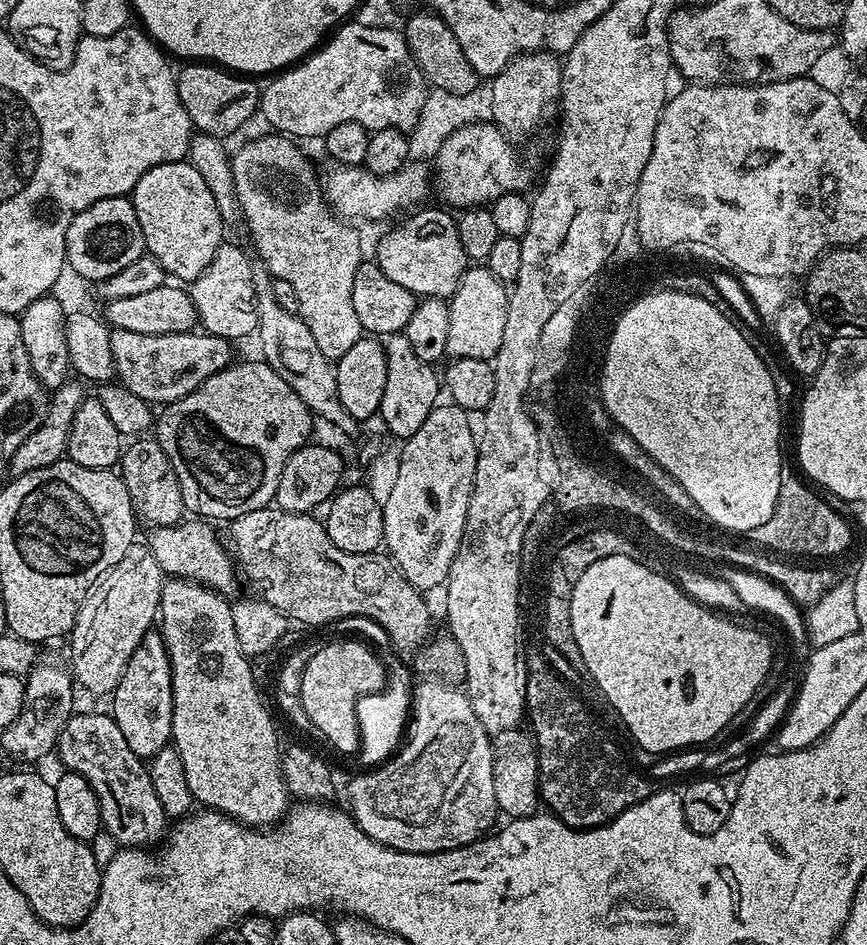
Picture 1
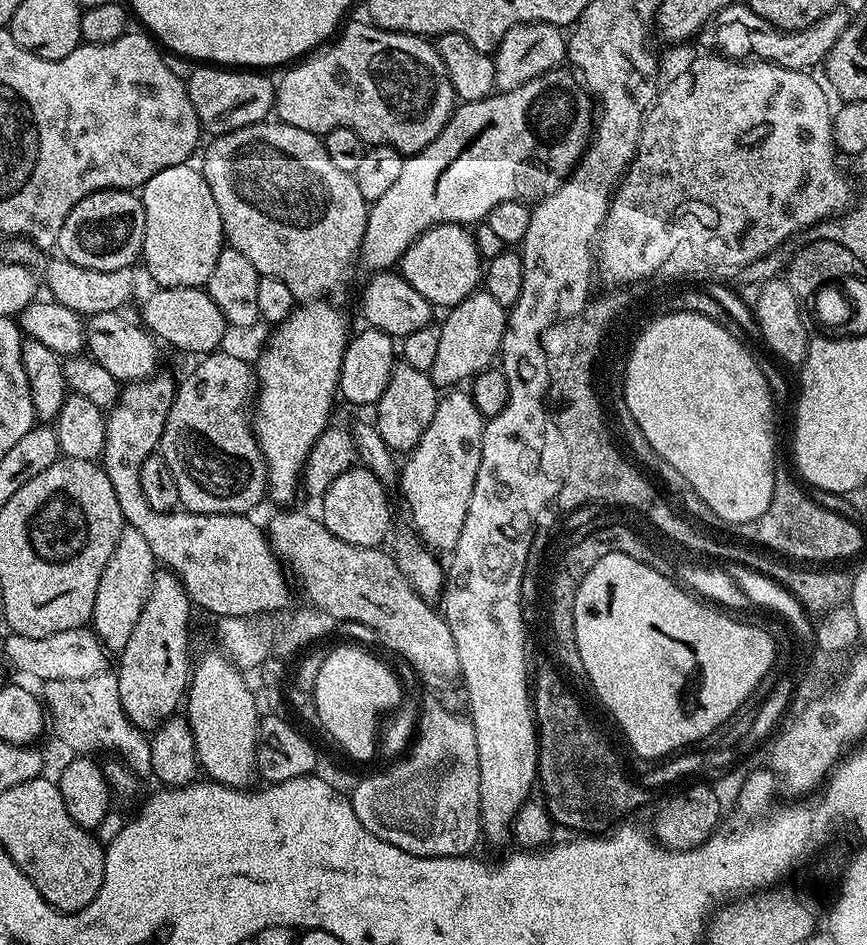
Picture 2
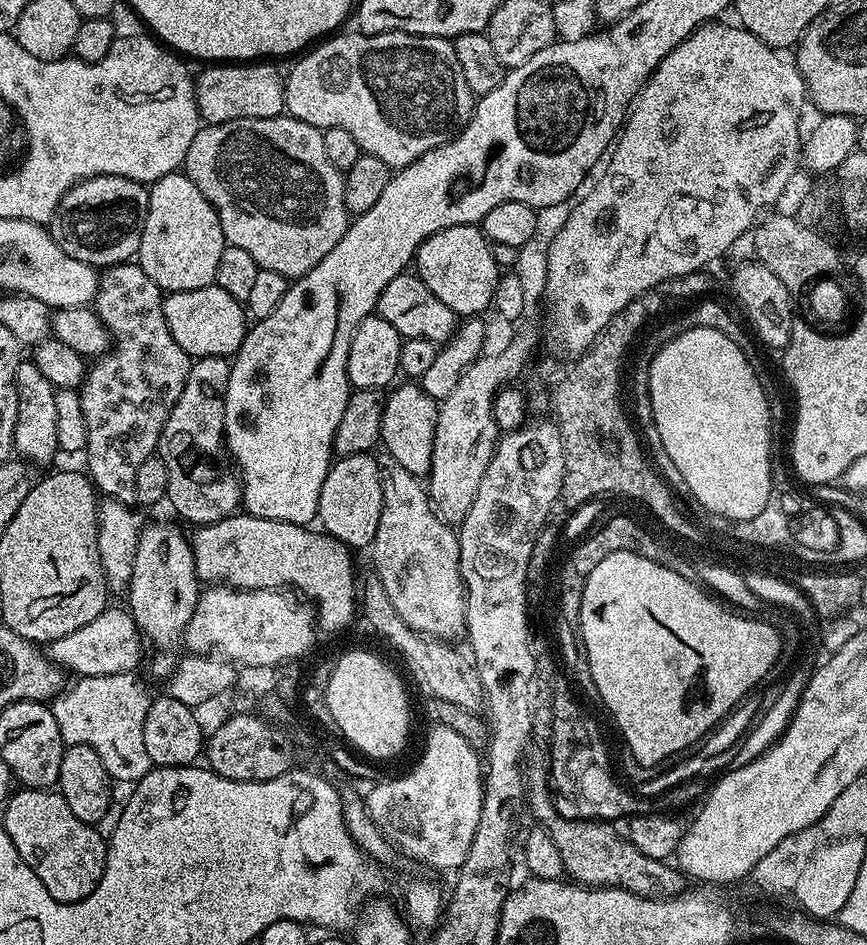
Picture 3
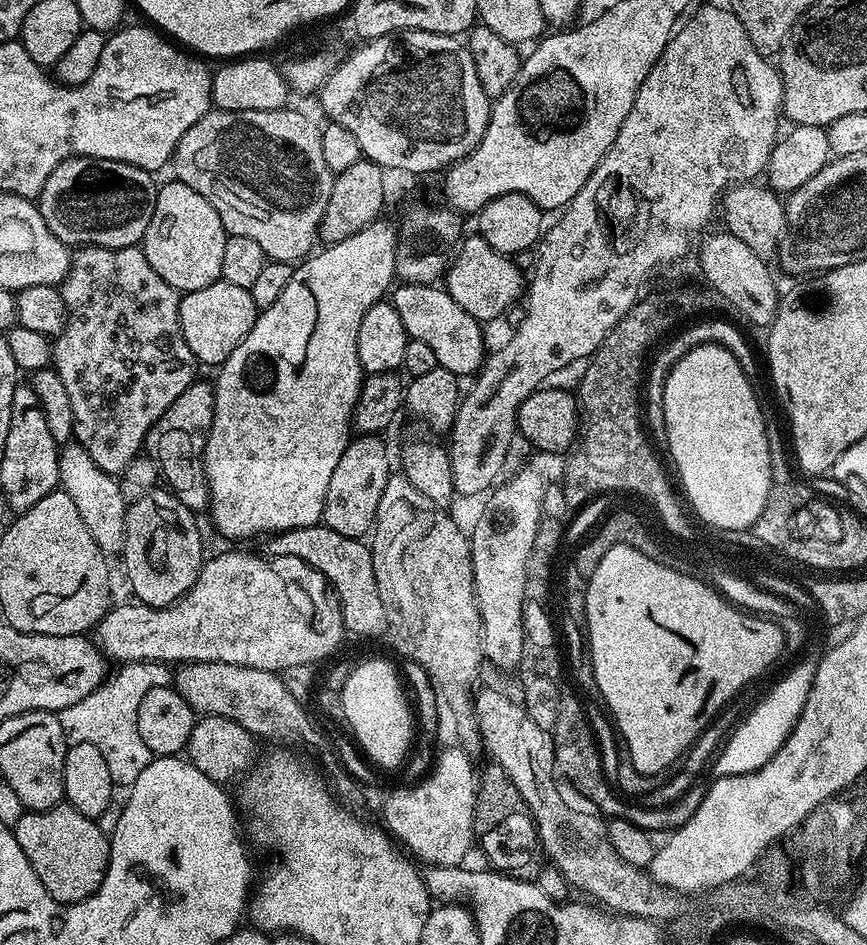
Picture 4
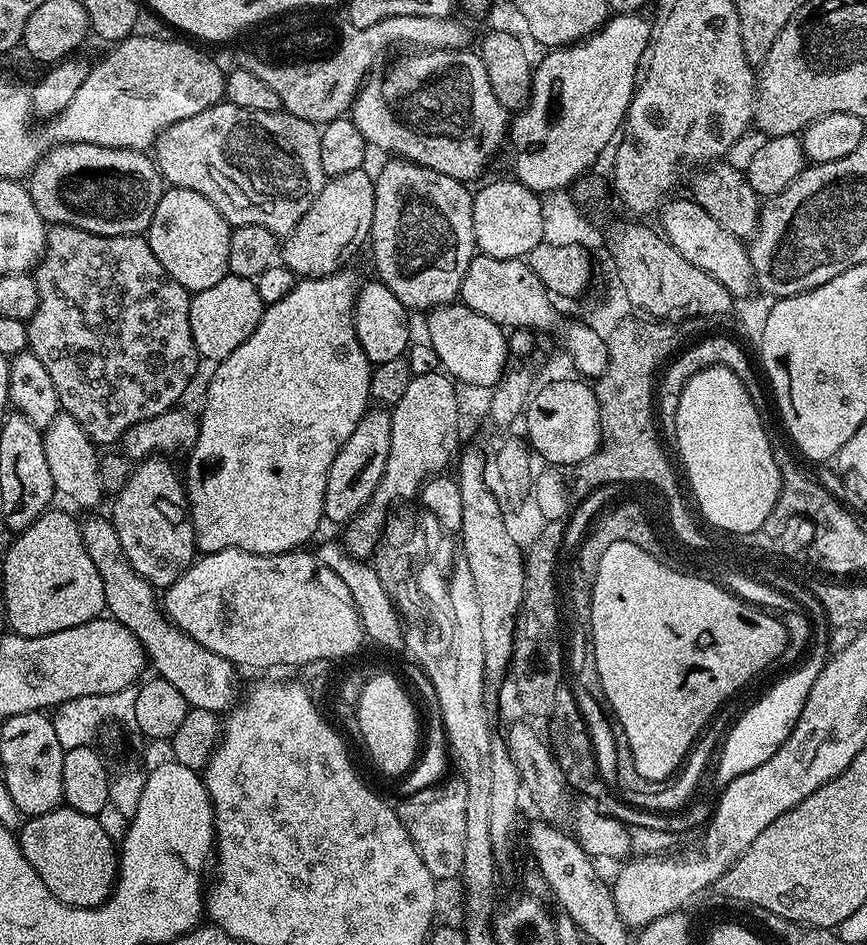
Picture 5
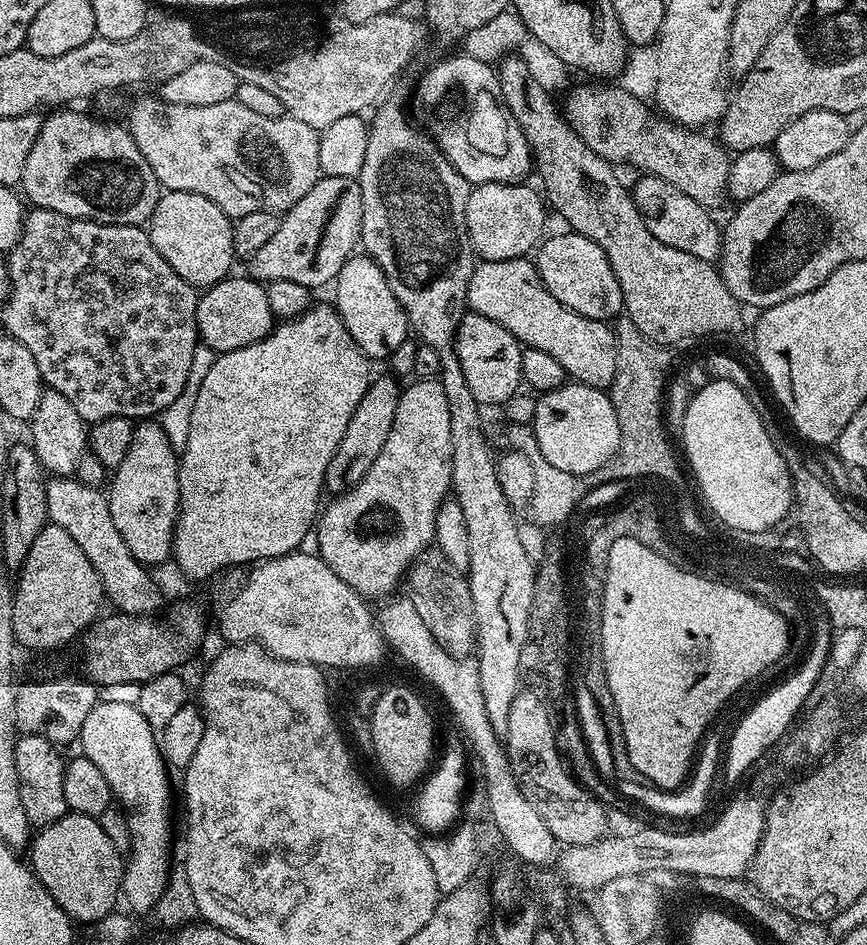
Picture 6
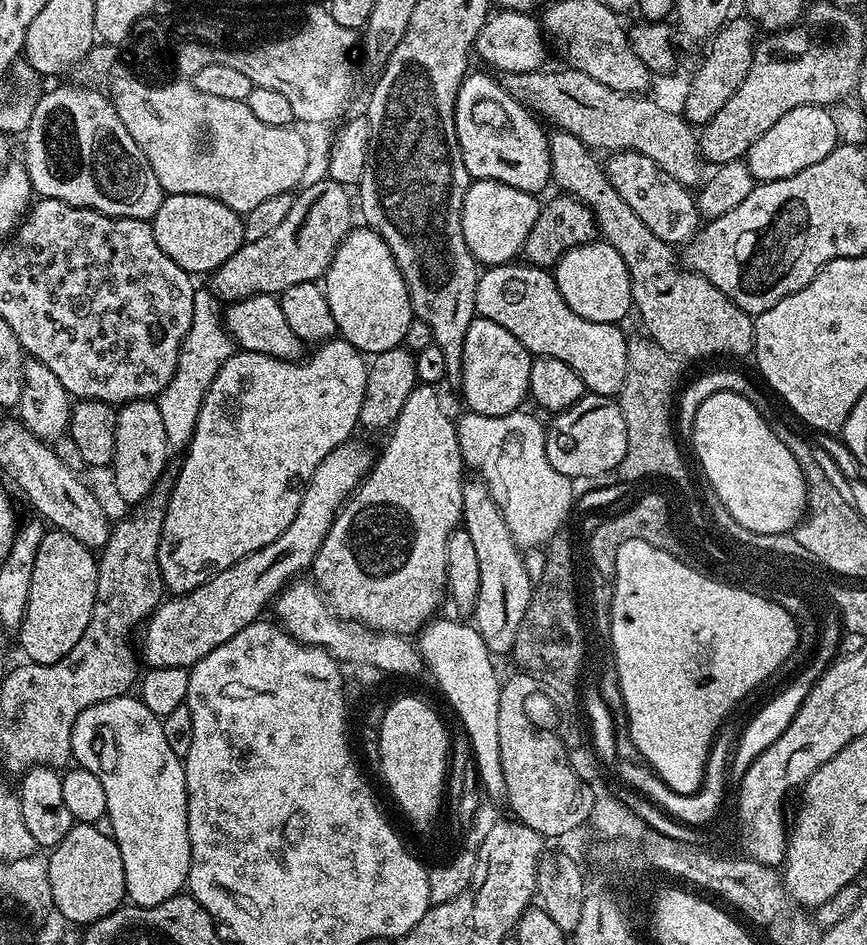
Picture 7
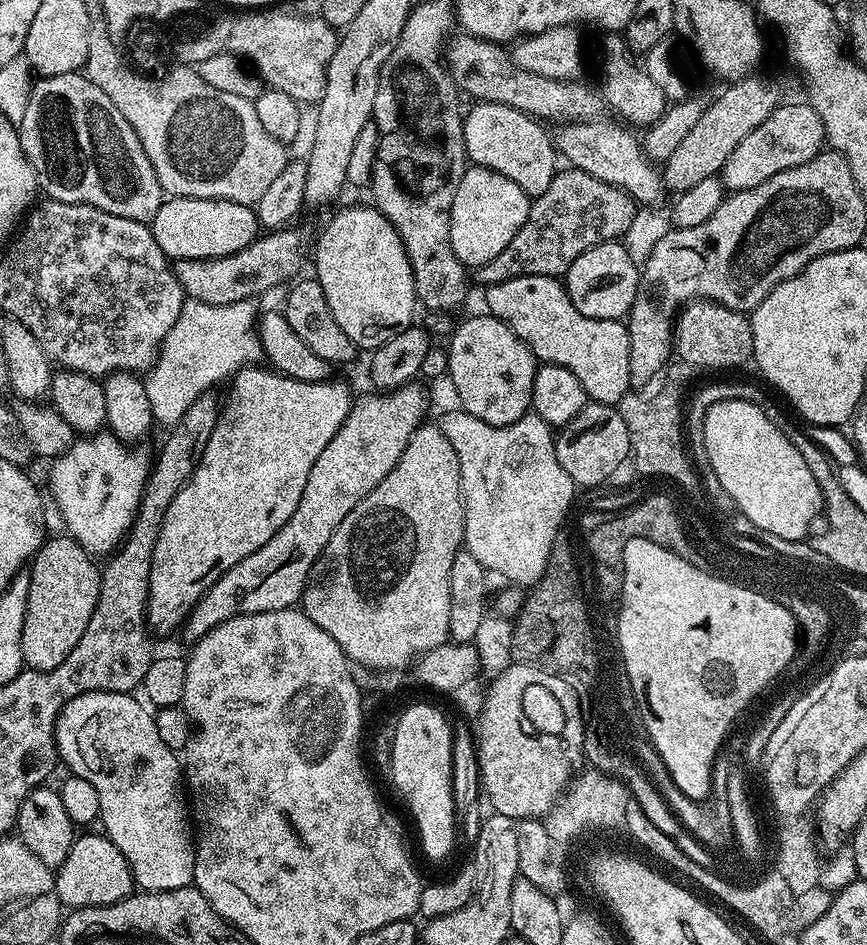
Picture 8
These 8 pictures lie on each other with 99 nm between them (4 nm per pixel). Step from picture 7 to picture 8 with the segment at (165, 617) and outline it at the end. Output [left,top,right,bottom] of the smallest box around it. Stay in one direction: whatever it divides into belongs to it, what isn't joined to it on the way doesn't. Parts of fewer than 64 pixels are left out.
[182,382,428,642]

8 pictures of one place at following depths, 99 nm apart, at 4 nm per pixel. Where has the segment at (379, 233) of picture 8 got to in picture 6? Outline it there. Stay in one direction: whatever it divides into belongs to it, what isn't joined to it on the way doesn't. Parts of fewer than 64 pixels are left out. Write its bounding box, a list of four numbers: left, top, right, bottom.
[335,254,409,357]

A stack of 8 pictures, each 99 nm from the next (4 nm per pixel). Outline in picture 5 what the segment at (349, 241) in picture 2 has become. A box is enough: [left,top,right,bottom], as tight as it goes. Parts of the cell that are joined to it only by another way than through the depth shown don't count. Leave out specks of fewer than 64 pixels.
[154,102,326,238]

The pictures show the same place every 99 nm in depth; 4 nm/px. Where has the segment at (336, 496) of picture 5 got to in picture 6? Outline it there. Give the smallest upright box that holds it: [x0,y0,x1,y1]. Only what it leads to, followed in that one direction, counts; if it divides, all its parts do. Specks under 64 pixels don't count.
[324,375,402,494]

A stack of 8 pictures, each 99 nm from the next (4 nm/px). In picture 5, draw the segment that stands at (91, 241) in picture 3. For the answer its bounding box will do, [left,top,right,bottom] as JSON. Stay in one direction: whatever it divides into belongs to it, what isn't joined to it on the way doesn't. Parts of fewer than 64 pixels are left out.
[26,144,166,236]

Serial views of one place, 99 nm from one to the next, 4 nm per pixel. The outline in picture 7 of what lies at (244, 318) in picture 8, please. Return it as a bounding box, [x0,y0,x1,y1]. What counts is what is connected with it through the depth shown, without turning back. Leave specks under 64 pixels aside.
[156,288,234,449]

